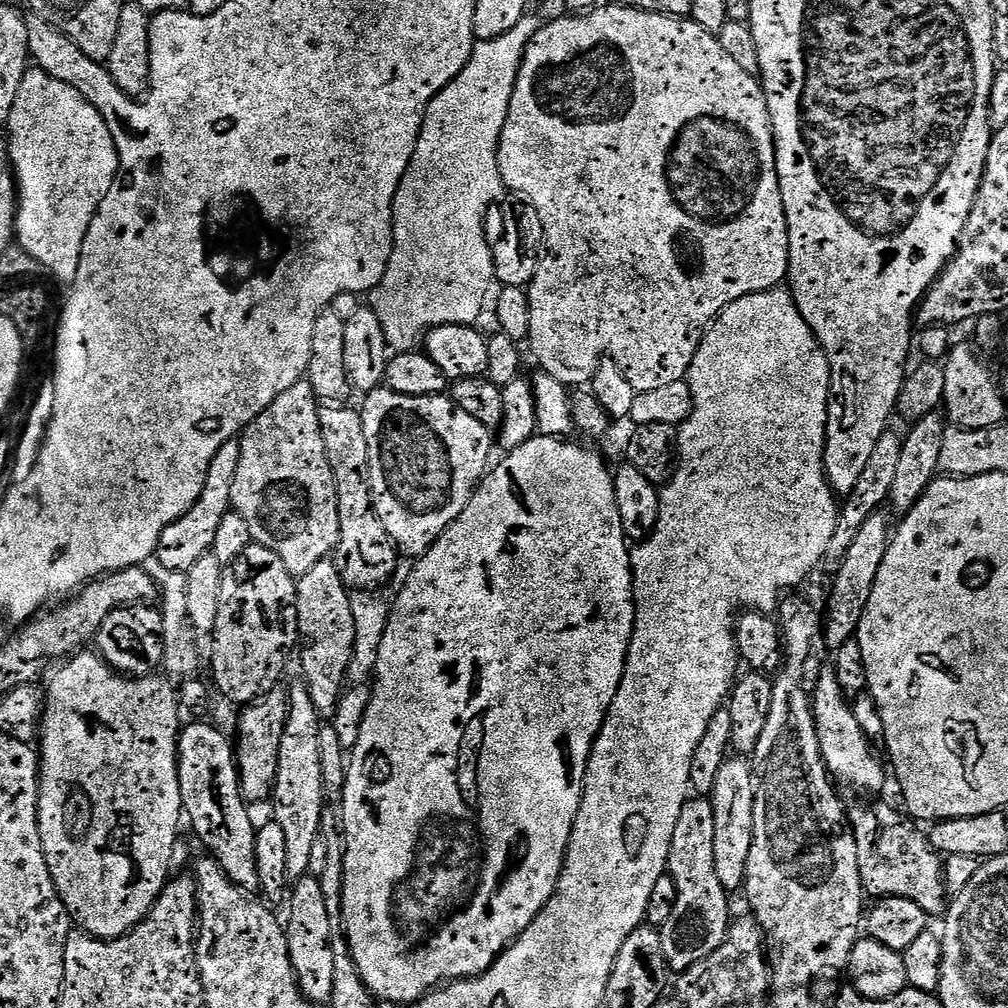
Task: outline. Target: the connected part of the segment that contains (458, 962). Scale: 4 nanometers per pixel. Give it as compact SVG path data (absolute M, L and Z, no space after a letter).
M533 436L530 442L507 453L500 465L493 467L481 480L479 488L470 498L466 510L440 535L434 546L415 561L412 573L404 584L404 589L396 596L396 605L391 605L388 614L386 634L382 638L382 646L378 646L378 662L374 673L372 701L364 712L364 721L360 724L360 733L356 736L356 745L350 748L350 759L347 761L345 786L342 799L344 820L342 816L342 835L344 837L344 898L342 901L343 935L348 941L348 952L354 958L358 970L362 974L362 982L372 991L377 1001L388 1004L415 1005L416 1001L429 992L447 985L453 980L471 980L473 976L481 976L493 962L517 940L532 923L538 914L550 902L558 886L558 878L562 874L562 866L566 858L566 850L570 842L570 834L574 830L574 822L578 818L578 806L582 806L586 766L592 753L592 747L600 727L604 725L606 714L614 702L614 694L618 694L618 686L622 682L622 674L626 666L626 654L630 646L630 638L634 630L634 598L632 597L632 558L630 544L622 530L622 518L618 514L618 506L614 498L614 476L604 465L604 460L596 452L588 448L579 448L576 444L568 444L567 439L555 436Z

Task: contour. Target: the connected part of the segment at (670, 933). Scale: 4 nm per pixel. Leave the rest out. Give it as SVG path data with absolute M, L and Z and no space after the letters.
M689 798L682 806L682 814L678 814L678 826L674 826L674 838L670 842L667 875L672 877L674 890L678 890L678 898L674 898L674 914L670 914L670 922L666 922L659 933L668 967L673 973L679 974L710 958L710 954L714 954L714 950L722 946L730 923L730 893L722 886L722 882L718 882L718 873L714 870L714 810L711 799Z

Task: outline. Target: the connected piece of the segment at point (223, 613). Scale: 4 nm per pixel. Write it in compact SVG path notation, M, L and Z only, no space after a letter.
M253 542L232 564L227 565L222 578L222 602L218 602L218 622L210 633L212 644L212 680L216 688L232 704L247 706L274 691L284 676L288 659L301 639L296 609L297 577L282 566L282 558L274 550Z

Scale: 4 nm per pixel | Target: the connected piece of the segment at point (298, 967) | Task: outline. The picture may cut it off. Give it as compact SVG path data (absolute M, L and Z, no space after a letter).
M311 874L301 876L291 889L289 902L288 920L286 916L284 925L292 969L296 972L304 996L315 1005L320 1006L322 1003L325 1005L331 1001L333 994L334 952L331 947L334 918L326 907L319 877Z

